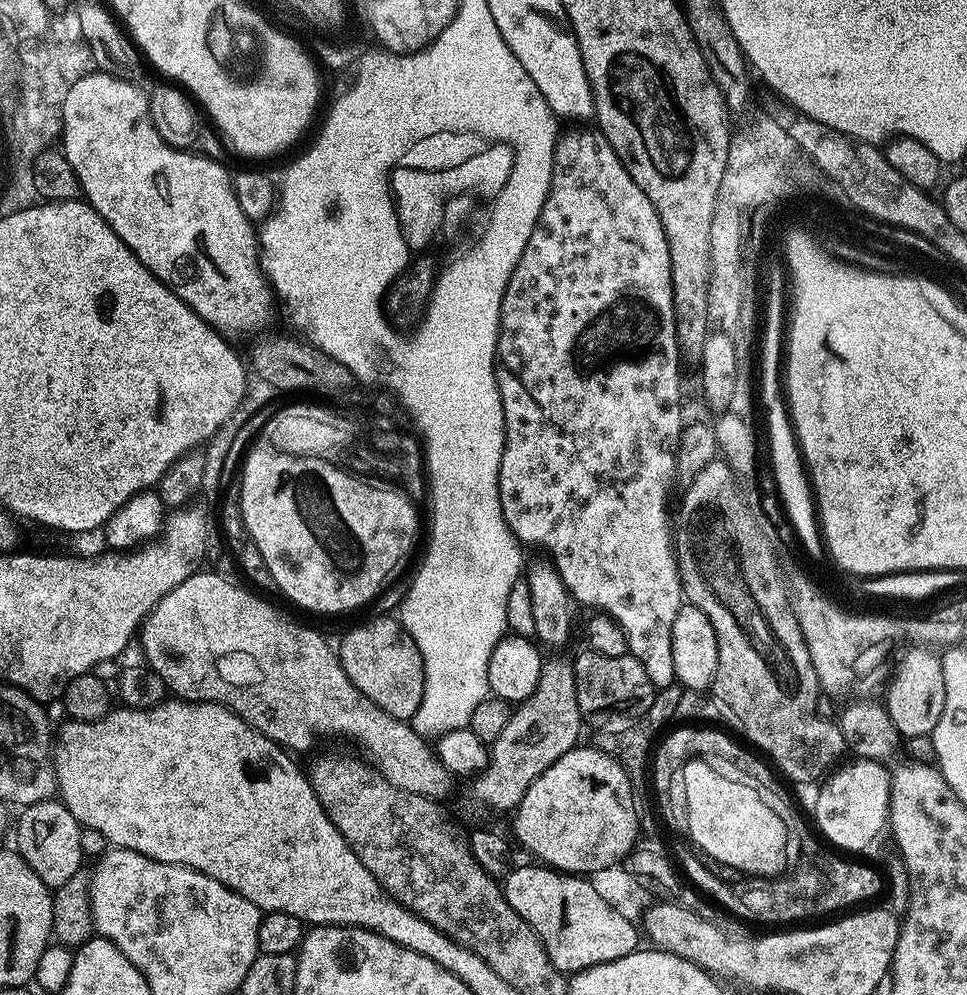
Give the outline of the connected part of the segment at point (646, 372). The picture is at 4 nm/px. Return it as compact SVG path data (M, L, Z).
M574 126L574 127L578 127L578 128L572 128L572 129L570 129L570 130L569 130L569 132L568 132L568 133L566 133L566 134L565 134L565 136L564 136L564 133L563 133L563 135L561 135L561 136L560 136L560 137L559 137L559 139L557 139L557 141L556 141L556 152L555 152L555 153L554 153L554 166L553 166L553 167L552 167L552 185L551 185L551 186L550 186L550 190L549 190L549 191L548 191L548 197L547 197L547 198L546 198L546 202L545 202L545 203L544 203L544 205L543 205L543 206L542 206L542 214L541 214L541 215L540 215L540 221L538 221L538 222L537 222L537 223L536 223L536 229L534 229L534 231L533 231L533 232L532 232L532 233L531 233L531 234L530 234L530 242L526 242L526 250L522 250L522 258L518 258L518 266L514 266L514 270L513 270L513 271L512 271L512 273L511 273L511 274L510 274L510 282L506 282L506 290L505 290L505 291L504 291L504 297L503 297L503 298L502 298L502 306L501 306L501 307L500 307L500 333L499 333L499 334L498 334L498 338L497 338L497 339L496 339L496 363L495 363L495 365L494 365L494 367L495 367L495 369L496 369L496 385L497 385L497 386L498 386L498 390L499 390L499 391L500 391L500 397L501 397L501 398L502 398L502 410L503 410L503 411L504 411L504 449L503 449L503 450L502 450L502 462L501 462L501 463L500 463L500 501L501 501L501 502L502 502L502 514L503 514L503 515L504 515L504 517L505 517L505 518L506 518L506 522L507 522L507 523L508 523L508 528L509 528L509 530L510 530L510 531L512 531L512 532L513 532L513 533L514 533L514 535L515 535L515 536L516 536L516 538L517 538L517 540L519 540L519 541L521 541L521 542L527 542L527 540L533 540L533 542L534 542L534 543L536 543L536 544L541 544L541 546L542 546L542 547L544 547L544 548L548 548L548 552L549 552L549 553L548 553L548 552L547 552L547 555L548 555L548 556L549 556L549 557L550 557L550 559L551 559L551 561L552 561L552 563L553 563L553 564L555 564L555 566L556 566L556 569L557 569L557 570L558 570L558 574L559 574L559 575L560 575L560 577L561 577L561 578L562 578L562 582L563 582L563 583L564 583L564 584L565 584L565 586L566 586L566 587L567 587L567 588L568 588L568 594L569 594L569 596L571 596L571 597L572 597L572 599L573 599L573 601L576 601L576 602L577 602L577 603L578 603L578 604L579 604L579 605L580 605L580 603L582 603L582 604L590 604L590 605L592 605L592 606L594 606L594 607L593 607L593 609L595 609L595 611L596 611L596 612L607 612L607 613L608 613L608 615L609 615L609 616L613 616L613 617L614 617L614 618L615 618L615 620L617 620L617 622L618 622L618 623L619 623L619 624L620 624L620 625L621 625L621 626L622 626L622 628L623 628L623 630L624 630L624 633L625 633L625 634L626 634L626 640L627 640L627 642L628 642L628 651L629 651L629 653L630 653L630 654L631 654L631 656L633 656L633 657L634 657L634 658L638 658L638 662L642 662L642 666L643 666L643 667L644 667L644 669L645 669L645 670L646 670L646 678L650 678L650 682L651 682L651 683L652 683L652 687L653 687L653 688L655 688L655 689L657 689L657 690L659 690L659 689L662 689L662 688L670 688L670 687L673 687L673 685L675 685L675 684L676 684L676 675L675 675L675 674L674 674L674 646L673 646L673 645L672 645L672 643L673 643L673 642L674 642L674 618L678 618L678 610L679 610L679 609L680 609L680 606L681 606L681 604L683 604L683 603L685 603L685 598L684 598L684 588L683 588L683 586L682 586L682 585L680 585L680 571L679 571L679 570L678 570L678 569L677 569L677 568L676 568L676 553L675 553L675 551L674 551L674 536L673 536L673 533L672 533L672 532L671 532L671 531L670 531L670 524L669 524L669 528L668 528L668 518L667 518L667 516L666 516L666 506L667 506L667 504L668 504L668 482L669 482L669 481L670 481L670 480L671 480L671 478L672 478L672 474L673 474L673 473L674 473L674 472L676 472L676 473L677 473L677 470L678 470L678 467L677 467L677 465L676 465L676 453L675 453L675 450L676 450L676 448L677 448L677 447L678 447L678 446L679 446L679 438L680 438L680 433L681 433L681 429L682 429L682 421L681 421L681 422L680 422L680 382L679 382L679 380L678 380L678 372L679 372L679 370L680 370L680 364L681 364L681 365L682 365L682 357L681 357L681 354L680 354L680 343L679 343L679 342L678 342L678 338L677 338L677 337L676 337L676 319L675 319L675 318L674 318L674 298L673 298L673 297L672 297L672 279L671 279L671 278L670 278L670 250L669 250L669 249L668 249L668 243L667 243L667 242L666 242L666 234L665 234L665 233L664 233L664 231L663 231L663 230L662 230L662 222L661 222L661 221L660 221L660 219L659 219L659 218L658 218L658 214L657 214L657 213L656 213L656 211L655 211L655 210L654 210L654 206L653 206L653 205L652 205L652 203L651 203L651 202L650 202L650 198L646 198L646 194L642 194L642 190L641 190L641 189L640 189L640 187L639 187L639 186L638 186L638 182L634 182L634 178L630 178L630 174L629 174L629 173L628 173L628 171L627 171L627 170L626 170L626 169L625 169L625 168L624 168L624 167L623 167L623 166L622 166L622 162L621 162L621 161L620 161L620 159L619 159L619 158L618 158L618 154L614 154L614 150L613 150L613 149L612 149L612 147L611 147L611 146L610 146L610 142L609 142L609 141L608 141L608 140L607 140L607 139L606 139L606 137L605 137L605 136L604 136L604 135L603 135L603 134L602 134L602 133L600 133L600 132L599 132L599 130L597 130L597 129L596 129L596 128L595 128L595 127L592 127L592 126Z

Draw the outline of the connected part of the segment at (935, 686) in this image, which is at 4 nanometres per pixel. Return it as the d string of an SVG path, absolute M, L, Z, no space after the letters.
M917 646L903 657L886 699L890 718L904 738L931 736L934 726L938 726L938 718L942 718L942 706L946 702L946 682L942 678L940 656L923 650L923 647Z

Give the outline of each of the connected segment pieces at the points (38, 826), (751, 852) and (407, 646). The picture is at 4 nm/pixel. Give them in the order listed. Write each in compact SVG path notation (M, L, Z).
M49 798L25 807L19 814L20 821L15 821L14 836L16 832L15 851L28 863L30 870L42 878L48 887L56 889L62 886L62 882L70 882L81 871L80 863L86 860L82 850L82 838L80 837L81 825L66 810L66 806L59 799Z
M702 760L685 764L684 786L689 810L686 827L692 834L691 843L704 856L718 858L718 862L734 866L734 870L748 878L776 878L785 871L784 863L790 860L787 854L788 827L785 817L776 808L749 787L722 778Z
M380 616L350 629L340 648L338 644L338 655L350 682L374 706L386 710L395 720L411 721L422 702L424 663L418 646L414 646L414 638L410 638L399 619Z

